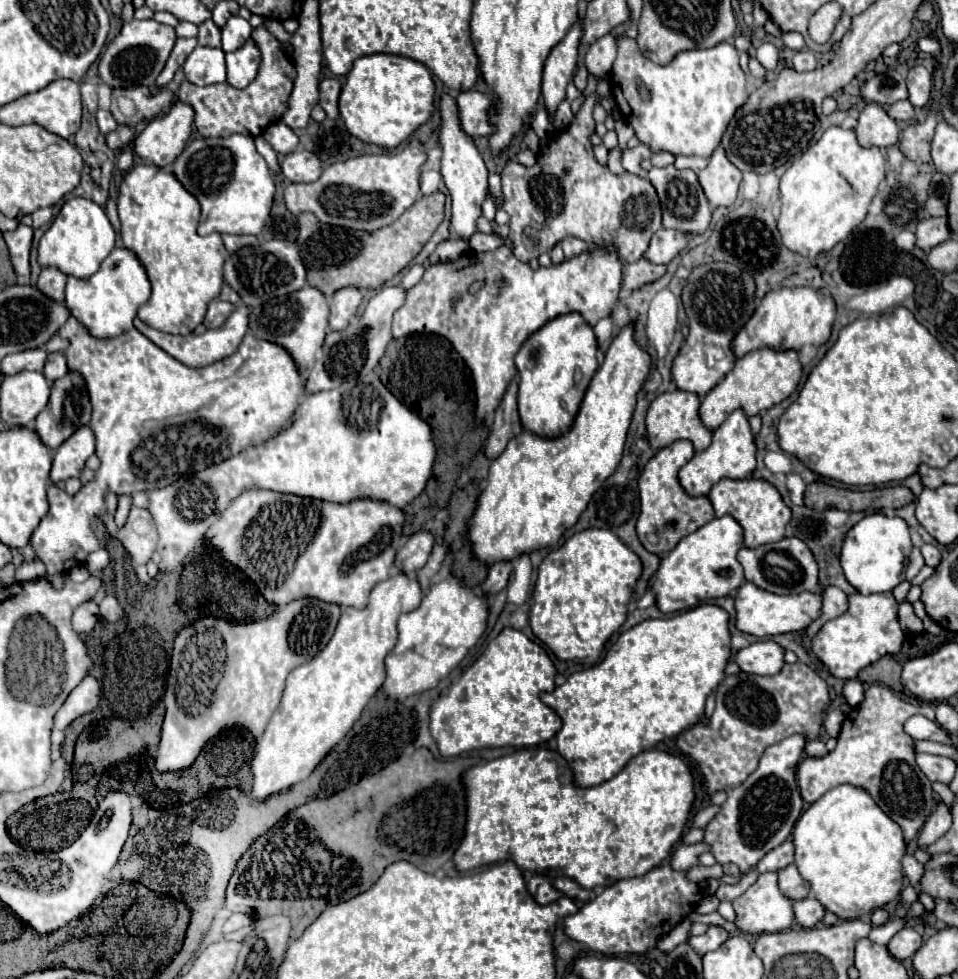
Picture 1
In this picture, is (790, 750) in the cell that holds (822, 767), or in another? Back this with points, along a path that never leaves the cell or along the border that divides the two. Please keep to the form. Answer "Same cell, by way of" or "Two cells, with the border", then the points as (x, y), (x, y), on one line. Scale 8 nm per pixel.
Two cells, with the border (804, 756), (800, 763), (798, 763), (798, 770), (796, 771), (796, 781), (798, 782), (798, 789), (800, 790), (801, 796), (803, 797), (804, 801)

